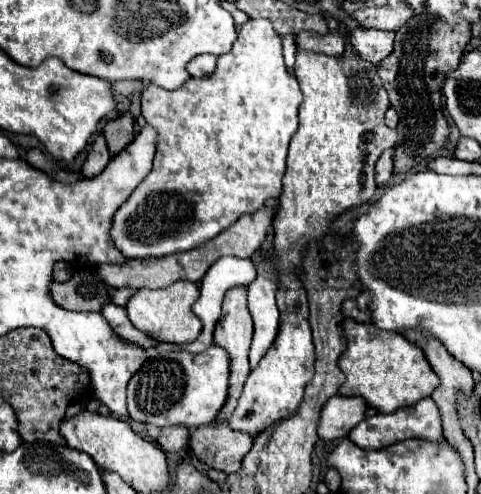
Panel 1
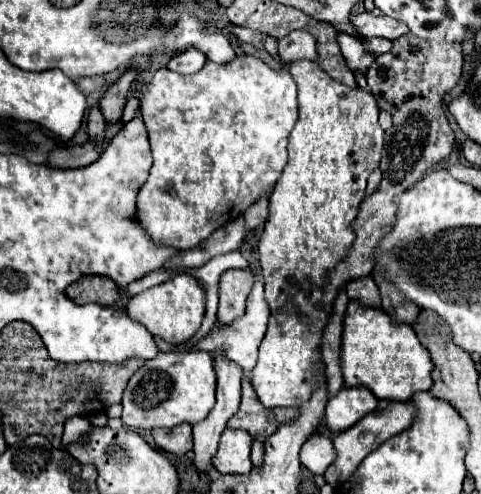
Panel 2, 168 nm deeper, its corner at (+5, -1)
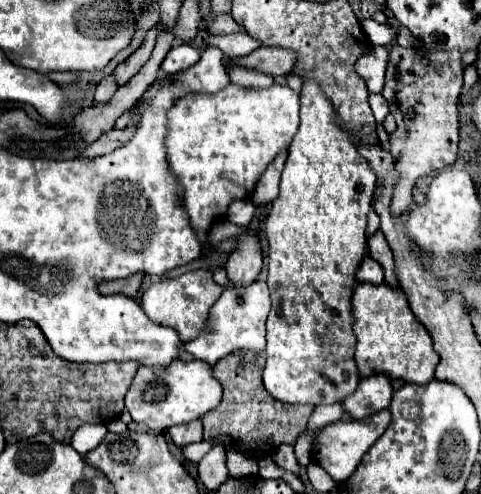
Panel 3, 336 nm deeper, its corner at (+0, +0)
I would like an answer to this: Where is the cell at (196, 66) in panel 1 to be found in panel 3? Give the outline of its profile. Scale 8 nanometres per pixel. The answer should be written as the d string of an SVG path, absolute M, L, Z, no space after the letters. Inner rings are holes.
M182 44L182 46L174 46L168 56L164 58L162 64L162 72L174 74L174 72L182 72L184 68L190 68L192 64L196 64L196 60L200 60L200 50L196 50L190 44Z

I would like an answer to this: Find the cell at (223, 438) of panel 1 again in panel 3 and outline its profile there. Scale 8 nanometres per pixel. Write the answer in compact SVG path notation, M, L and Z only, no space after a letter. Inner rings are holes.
M230 444L230 448L228 448L226 466L228 466L228 472L232 478L244 478L244 476L256 476L258 474L258 462L252 456L240 452L234 444Z

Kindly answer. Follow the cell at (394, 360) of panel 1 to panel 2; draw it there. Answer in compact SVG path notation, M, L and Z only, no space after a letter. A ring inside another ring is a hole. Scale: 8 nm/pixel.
M349 301L343 319L341 369L347 387L367 387L377 399L409 401L417 391L429 391L433 361L429 351L417 339L413 327L393 323L383 309L367 307L359 301Z

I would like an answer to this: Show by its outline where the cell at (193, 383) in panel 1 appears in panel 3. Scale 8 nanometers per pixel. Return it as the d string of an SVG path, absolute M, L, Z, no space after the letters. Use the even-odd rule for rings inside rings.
M180 358L172 360L170 366L140 366L132 388L126 394L126 408L134 422L146 424L150 430L166 430L176 424L192 422L212 408L216 408L222 400L220 382L212 376L212 366L204 360L184 362Z

